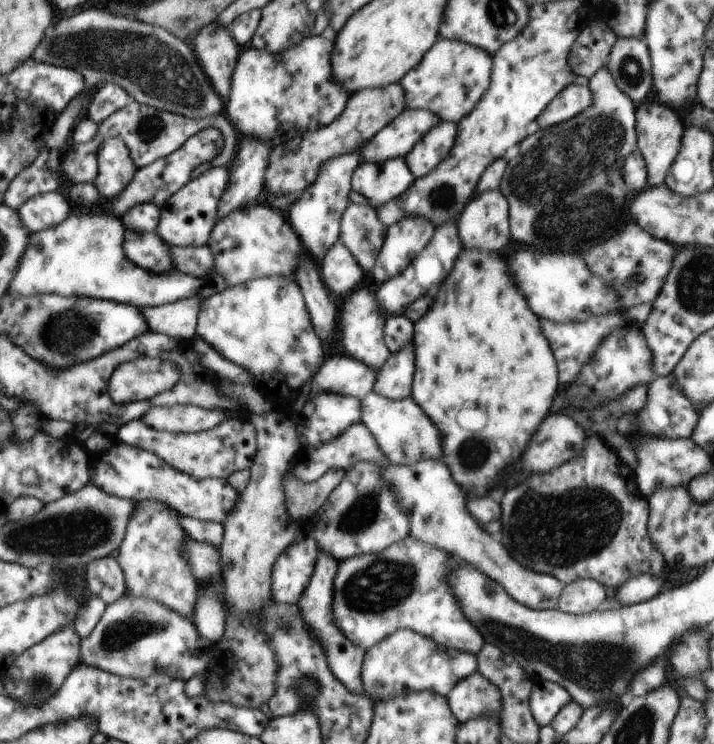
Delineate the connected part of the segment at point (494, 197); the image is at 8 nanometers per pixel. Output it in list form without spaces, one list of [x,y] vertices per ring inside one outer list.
[[[498,189],[474,194],[456,222],[462,244],[478,250],[502,250],[510,242],[509,204]]]

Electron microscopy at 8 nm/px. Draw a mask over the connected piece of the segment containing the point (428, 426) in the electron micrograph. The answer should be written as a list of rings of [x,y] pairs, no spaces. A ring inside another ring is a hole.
[[[374,392],[361,399],[361,422],[378,441],[386,461],[399,465],[413,465],[418,461],[442,458],[442,433],[431,418],[410,396],[393,401]]]

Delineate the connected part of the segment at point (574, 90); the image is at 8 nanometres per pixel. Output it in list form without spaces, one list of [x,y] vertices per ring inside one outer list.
[[[575,83],[568,85],[536,117],[536,124],[540,128],[550,128],[552,124],[568,120],[574,114],[580,114],[587,106],[592,104],[592,101],[592,93],[587,86],[576,85]]]

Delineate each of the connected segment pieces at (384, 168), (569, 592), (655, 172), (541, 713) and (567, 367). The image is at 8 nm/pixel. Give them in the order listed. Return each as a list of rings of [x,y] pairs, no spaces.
[[[405,157],[383,163],[359,162],[351,176],[351,190],[362,194],[375,209],[398,198],[415,181]]]
[[[580,579],[564,586],[557,608],[566,614],[583,615],[604,609],[607,589],[594,579]]]
[[[645,102],[636,107],[636,128],[638,130],[638,150],[642,153],[647,164],[649,186],[660,186],[665,182],[668,170],[672,166],[681,147],[683,131],[685,130],[680,118],[668,108],[658,102]]]
[[[539,679],[531,688],[529,707],[540,728],[548,728],[560,709],[571,700],[570,693],[564,687]]]
[[[610,313],[601,317],[592,317],[579,323],[555,323],[546,319],[540,319],[543,335],[550,343],[550,348],[557,362],[559,388],[561,393],[568,385],[577,381],[580,369],[590,360],[596,352],[599,342],[612,331],[624,325],[627,321],[621,314]]]

